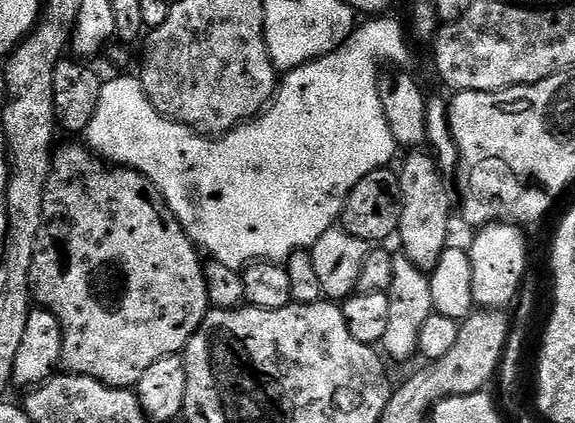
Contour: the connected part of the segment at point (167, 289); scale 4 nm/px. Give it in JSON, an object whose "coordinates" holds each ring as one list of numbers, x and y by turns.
{"coordinates":[[83,144,80,145,68,145,64,149,64,157,56,155,52,159,52,170,48,176,42,203,44,225,36,233,36,250,34,259,30,263,30,275,28,276,32,284,32,299,39,308,50,311,62,327,64,342,62,343,60,365,67,372,98,379,115,389,132,389,138,383,138,379,142,379,142,371,147,371,154,363,158,363,158,359,183,354,194,331,198,331,202,319,210,308,208,288,204,278,205,262,200,261,201,254,186,235,184,228,178,223,178,219,170,211,170,207,164,202,164,197,158,191,158,187,154,187,150,179,146,179,133,169,113,167,101,160,91,149]]}

